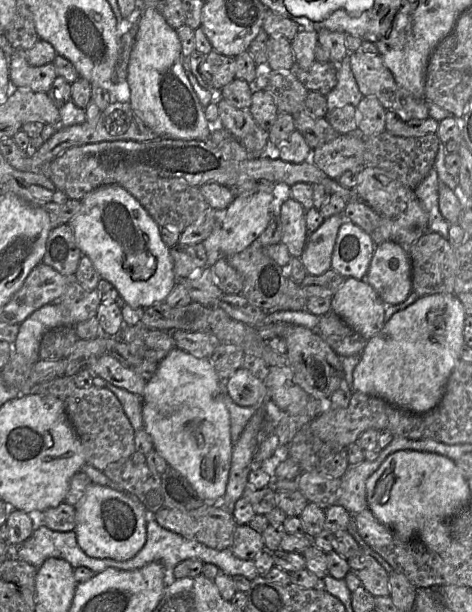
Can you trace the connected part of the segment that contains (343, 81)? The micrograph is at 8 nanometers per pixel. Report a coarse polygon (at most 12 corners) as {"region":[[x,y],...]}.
{"region":[[350,53],[337,64],[337,84],[326,94],[327,113],[364,97],[351,70]]}

